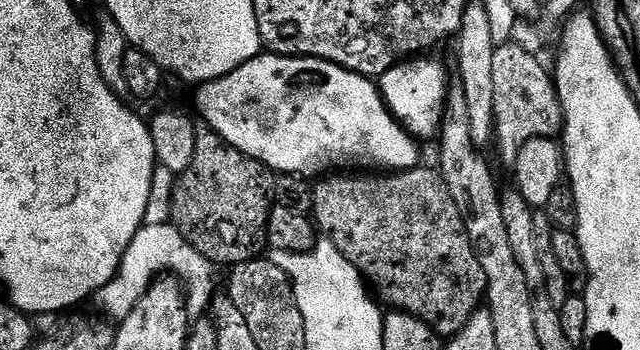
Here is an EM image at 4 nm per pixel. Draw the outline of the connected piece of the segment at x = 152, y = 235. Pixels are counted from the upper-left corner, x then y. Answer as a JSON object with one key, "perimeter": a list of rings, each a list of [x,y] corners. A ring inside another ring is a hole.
{"perimeter":[[[160,167],[154,169],[151,179],[151,197],[145,212],[145,224],[128,244],[120,267],[111,283],[95,294],[95,302],[115,321],[122,321],[133,310],[135,303],[163,274],[170,273],[185,282],[186,310],[190,320],[200,320],[207,312],[217,290],[219,267],[213,261],[195,251],[182,233],[171,223],[171,199],[175,174]],[[205,312],[205,313],[204,313]]]}

